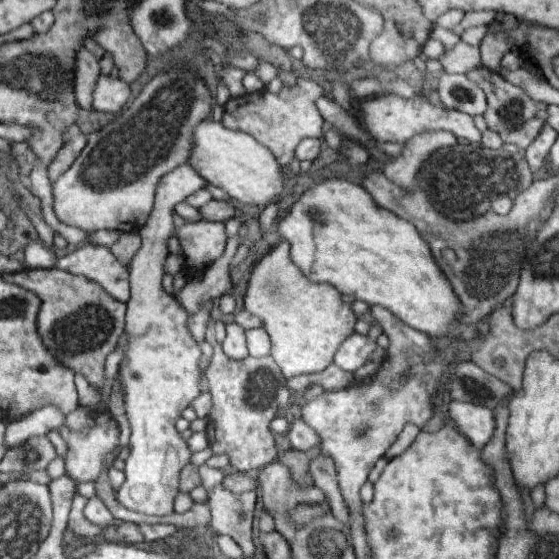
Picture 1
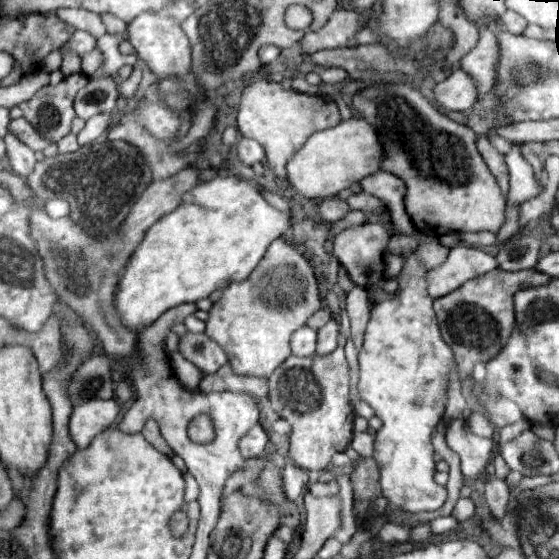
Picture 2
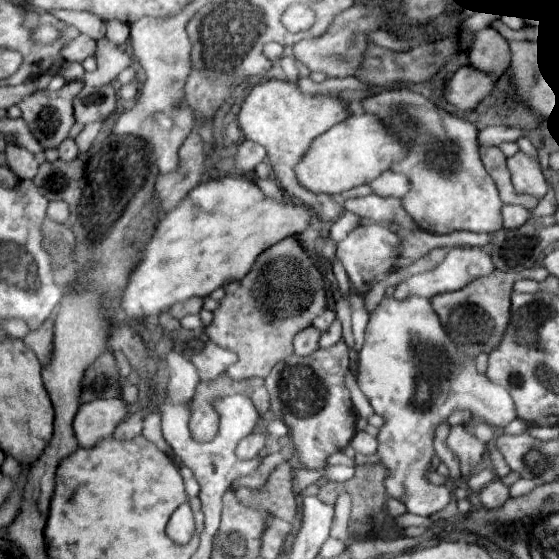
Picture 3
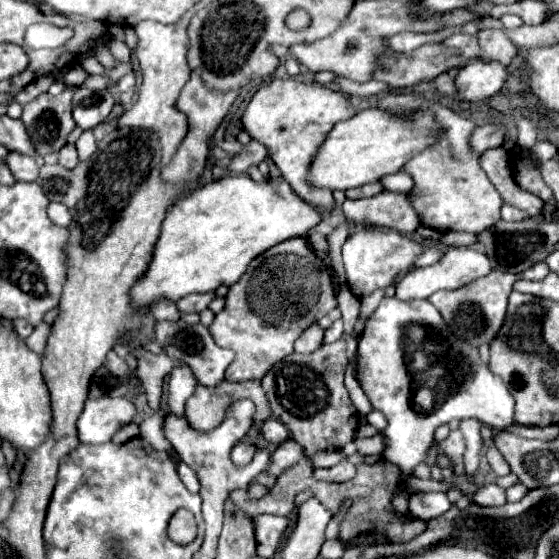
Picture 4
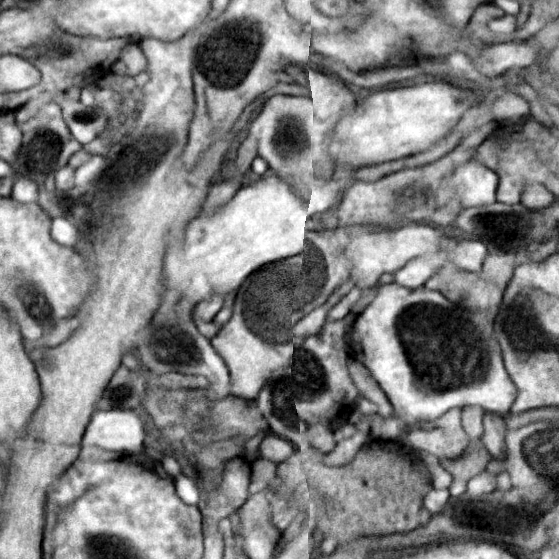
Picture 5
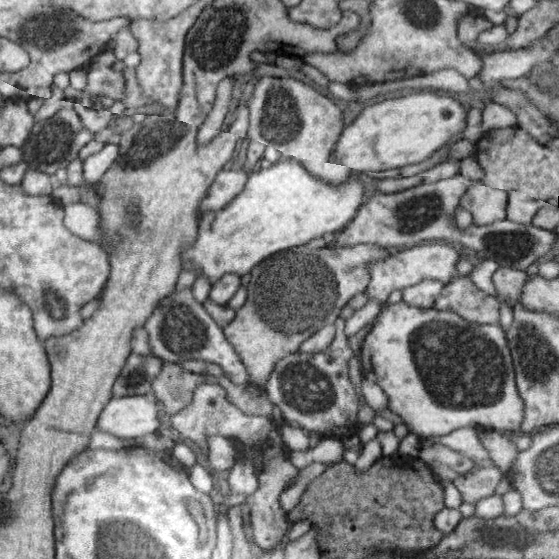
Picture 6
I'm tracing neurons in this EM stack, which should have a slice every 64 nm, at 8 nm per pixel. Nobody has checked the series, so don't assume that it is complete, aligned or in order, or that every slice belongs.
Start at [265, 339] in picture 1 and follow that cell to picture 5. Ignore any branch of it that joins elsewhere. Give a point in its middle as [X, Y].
[310, 326]

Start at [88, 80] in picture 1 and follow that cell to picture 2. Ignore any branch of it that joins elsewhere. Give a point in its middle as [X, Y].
[481, 63]

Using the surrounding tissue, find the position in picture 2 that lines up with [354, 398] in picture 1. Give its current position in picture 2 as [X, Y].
[204, 398]

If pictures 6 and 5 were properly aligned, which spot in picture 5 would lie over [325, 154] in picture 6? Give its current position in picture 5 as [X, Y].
[336, 142]

